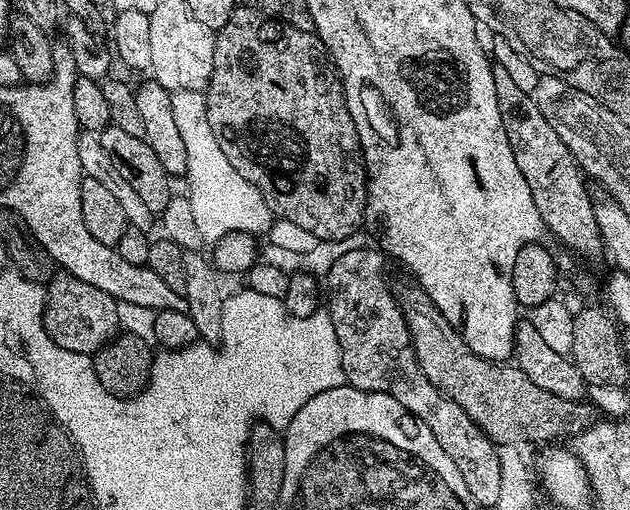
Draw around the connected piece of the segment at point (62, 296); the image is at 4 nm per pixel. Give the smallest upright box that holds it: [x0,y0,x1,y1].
[43,272,120,356]

